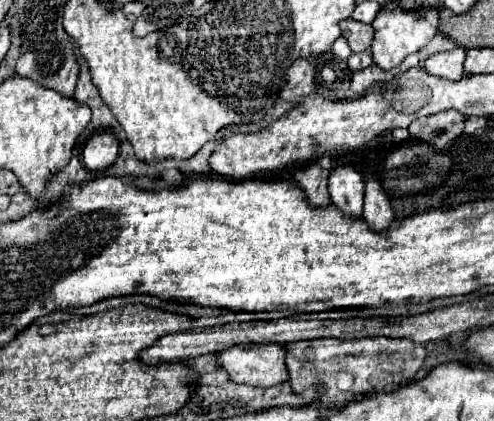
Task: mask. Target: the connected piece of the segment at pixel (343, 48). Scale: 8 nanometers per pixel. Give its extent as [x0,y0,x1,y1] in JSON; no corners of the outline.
[332,36,352,60]

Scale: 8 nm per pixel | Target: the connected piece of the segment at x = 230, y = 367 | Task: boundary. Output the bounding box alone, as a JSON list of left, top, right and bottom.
[220,344,288,388]

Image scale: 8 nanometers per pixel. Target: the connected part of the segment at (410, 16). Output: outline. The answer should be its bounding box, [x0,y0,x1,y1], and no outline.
[370,8,438,70]

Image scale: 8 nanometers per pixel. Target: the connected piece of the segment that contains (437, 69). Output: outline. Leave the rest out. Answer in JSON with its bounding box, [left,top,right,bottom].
[424,48,466,80]

